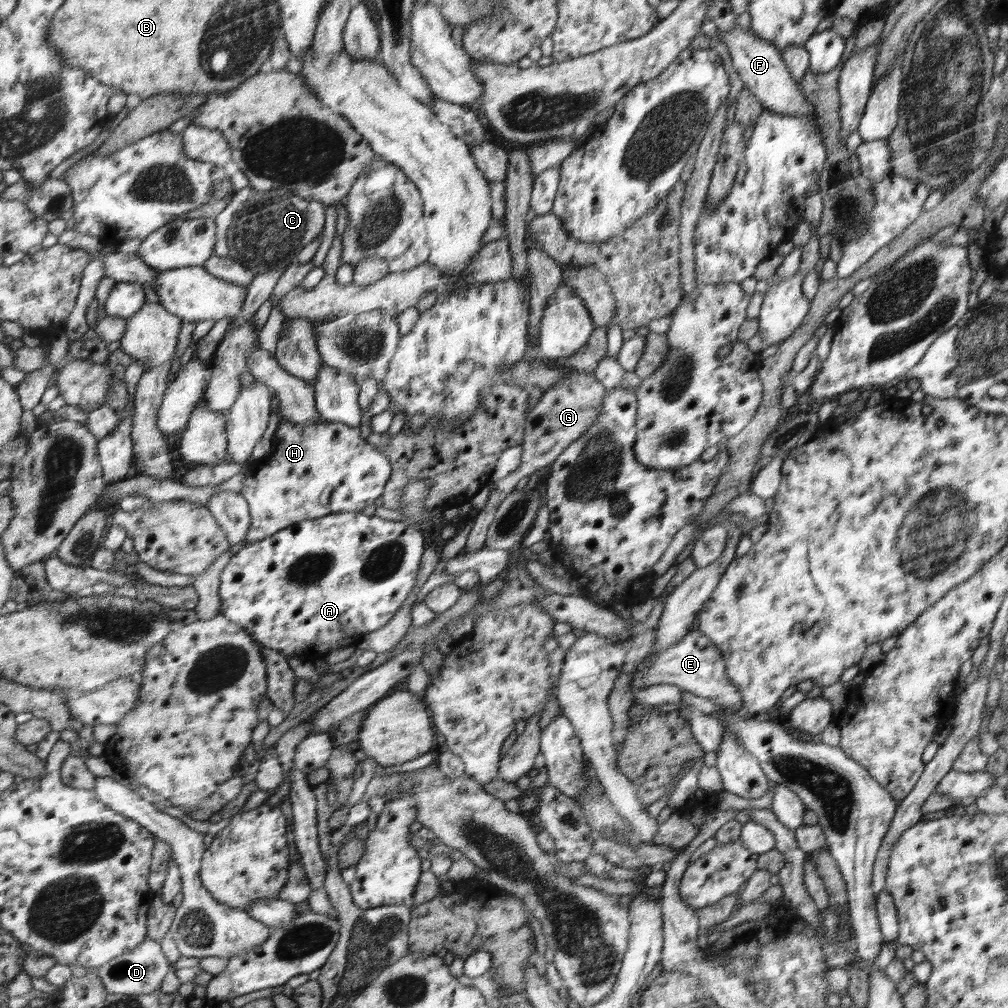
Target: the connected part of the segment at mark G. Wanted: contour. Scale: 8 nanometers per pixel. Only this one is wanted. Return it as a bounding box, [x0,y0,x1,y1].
[463,368,608,553]

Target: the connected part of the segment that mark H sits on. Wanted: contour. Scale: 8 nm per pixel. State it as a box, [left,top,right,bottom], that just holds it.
[239,416,393,547]

